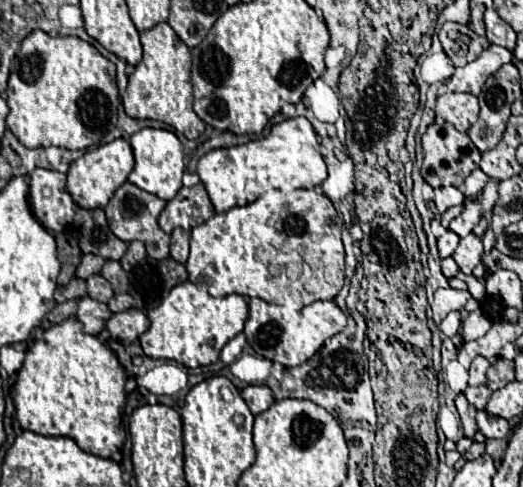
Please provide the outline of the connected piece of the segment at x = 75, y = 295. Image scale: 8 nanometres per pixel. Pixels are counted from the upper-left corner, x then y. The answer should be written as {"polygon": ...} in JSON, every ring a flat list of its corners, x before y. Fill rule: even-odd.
{"polygon":[[74,277,68,285,58,287,56,293,54,293,54,297,56,297,58,303,64,303,64,301,68,301,68,299,76,299,76,301,78,301,78,299,86,297,86,281]]}

